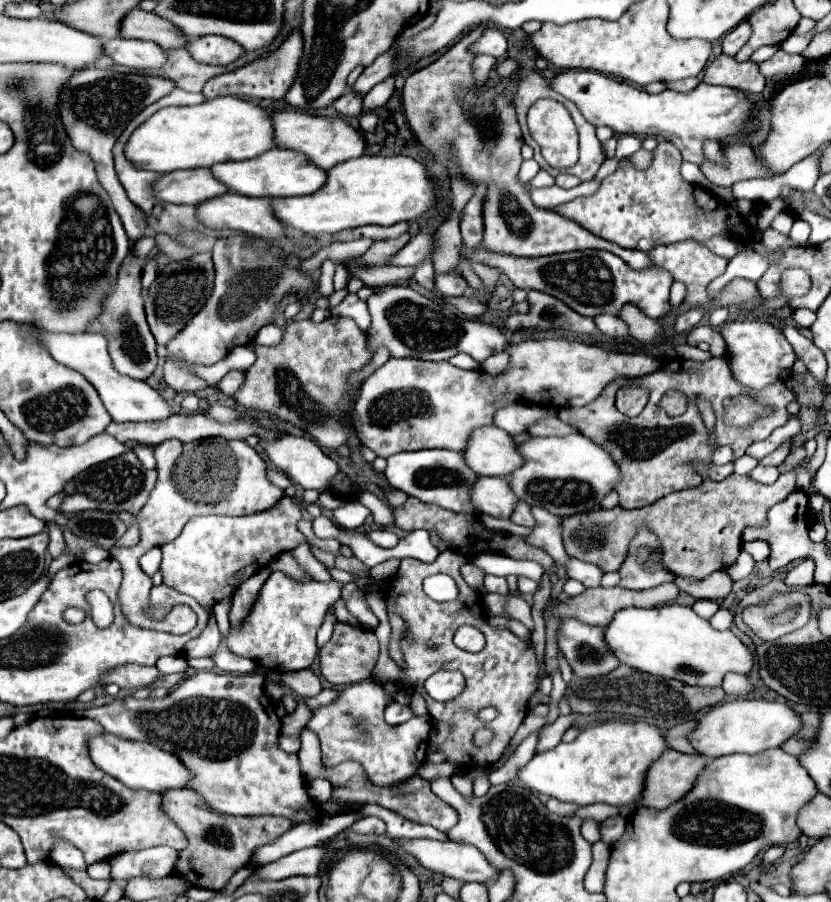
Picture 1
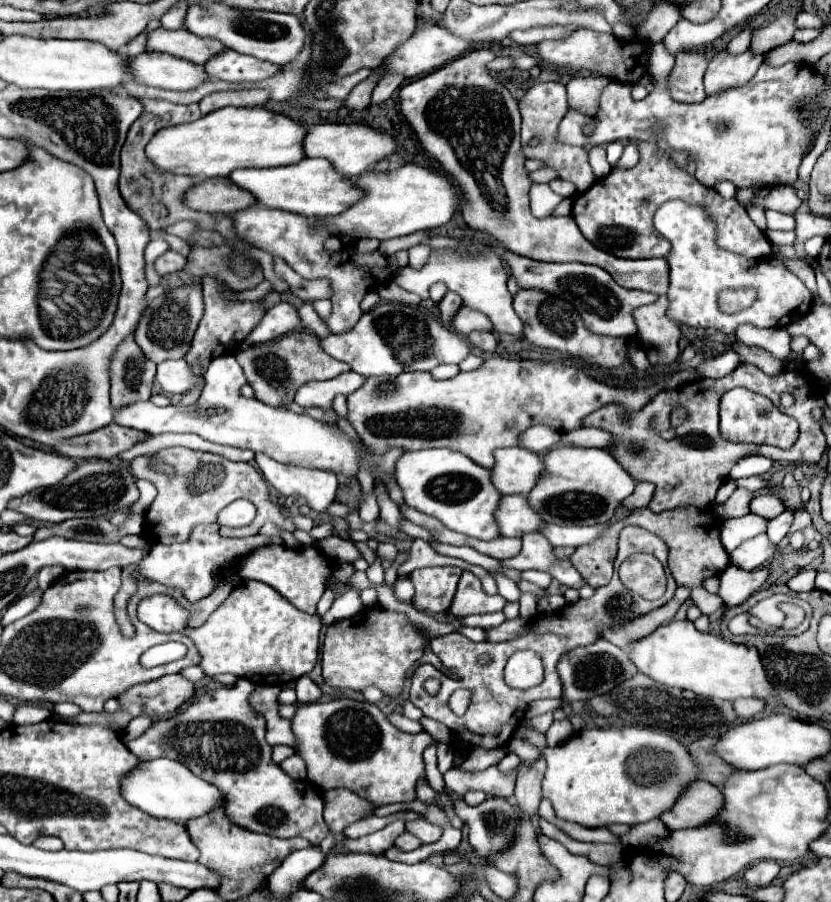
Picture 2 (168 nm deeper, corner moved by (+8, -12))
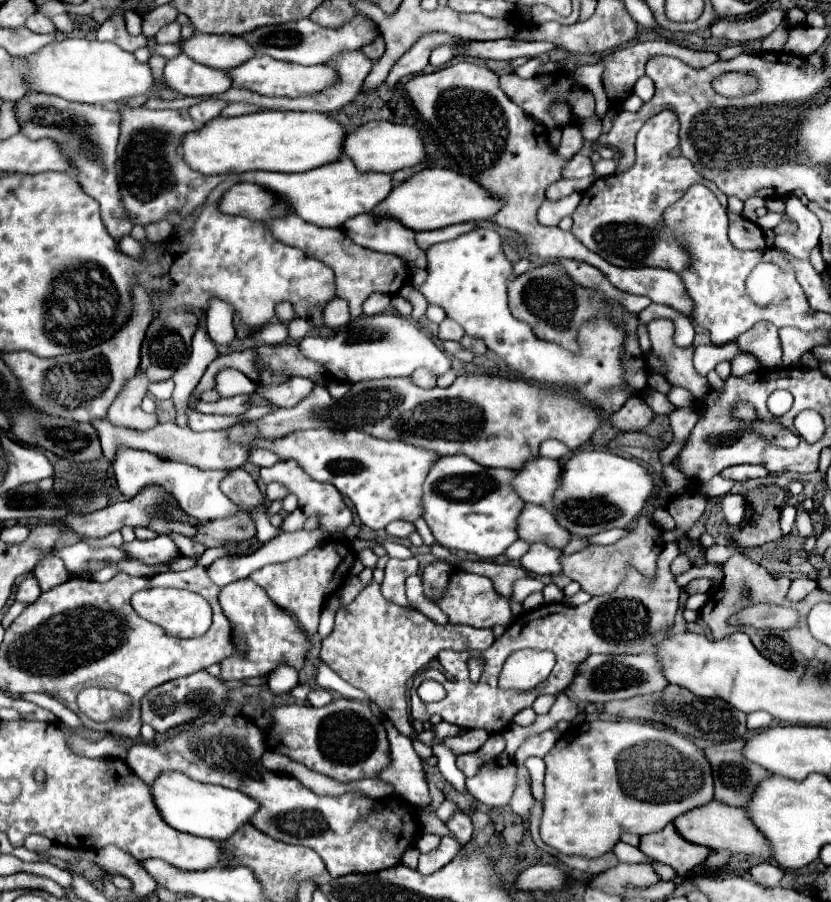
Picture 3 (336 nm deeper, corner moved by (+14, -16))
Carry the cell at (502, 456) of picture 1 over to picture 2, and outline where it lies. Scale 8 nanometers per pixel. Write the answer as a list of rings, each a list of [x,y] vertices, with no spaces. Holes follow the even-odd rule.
[[[498,448],[494,450],[494,460],[490,476],[500,494],[526,496],[542,472],[540,456],[526,448]]]

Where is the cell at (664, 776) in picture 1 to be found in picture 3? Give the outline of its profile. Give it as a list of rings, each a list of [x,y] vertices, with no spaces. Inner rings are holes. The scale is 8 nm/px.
[[[712,800],[704,806],[698,806],[686,814],[678,816],[674,820],[674,826],[686,840],[708,846],[712,850],[740,852],[740,854],[766,858],[766,860],[772,858],[772,844],[768,844],[768,840],[764,840],[764,834],[752,824],[752,820],[748,818],[748,814],[742,808],[732,808],[728,804],[720,804],[720,802]]]

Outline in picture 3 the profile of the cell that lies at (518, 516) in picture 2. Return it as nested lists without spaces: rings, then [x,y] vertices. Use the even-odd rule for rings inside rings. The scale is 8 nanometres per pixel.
[[[526,504],[522,510],[518,518],[518,534],[528,544],[542,542],[558,550],[562,550],[572,538],[566,528],[560,528],[560,524],[556,524],[556,518],[552,512],[548,512],[548,508],[536,504]]]

